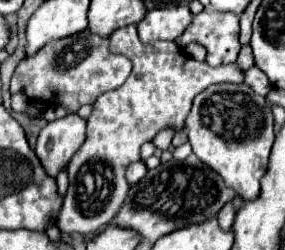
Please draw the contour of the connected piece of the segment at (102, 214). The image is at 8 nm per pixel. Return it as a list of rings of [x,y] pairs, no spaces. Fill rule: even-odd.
[[[123,26],[115,30],[109,36],[109,48],[115,54],[127,56],[133,64],[133,70],[123,86],[97,98],[93,114],[87,118],[87,138],[79,152],[75,152],[75,156],[69,160],[71,184],[57,220],[57,228],[63,234],[89,234],[107,226],[129,190],[125,173],[131,162],[141,160],[141,144],[151,142],[165,126],[181,130],[193,96],[211,84],[243,82],[243,70],[237,64],[213,68],[207,62],[197,62],[181,52],[175,42],[141,44],[135,26]],[[107,166],[113,174],[107,174]]]

